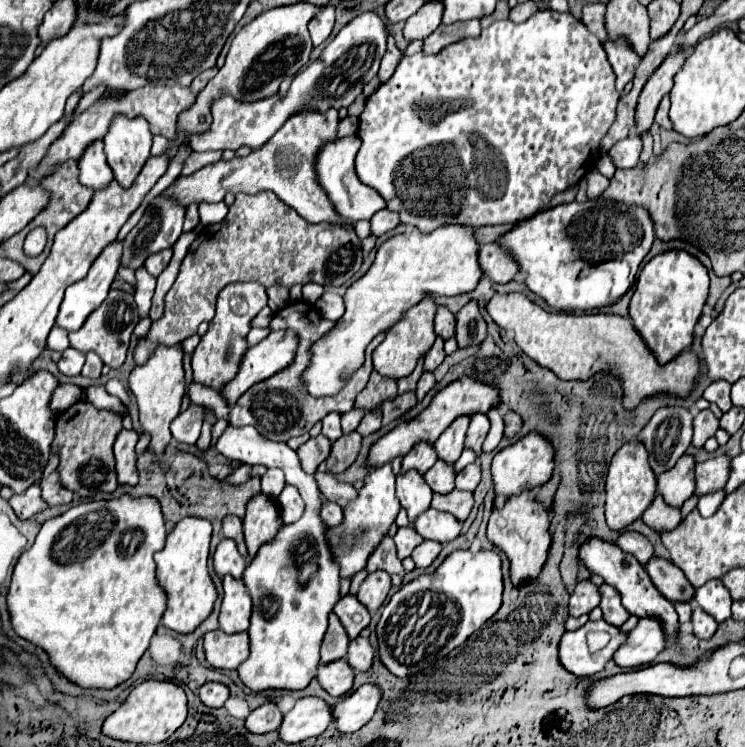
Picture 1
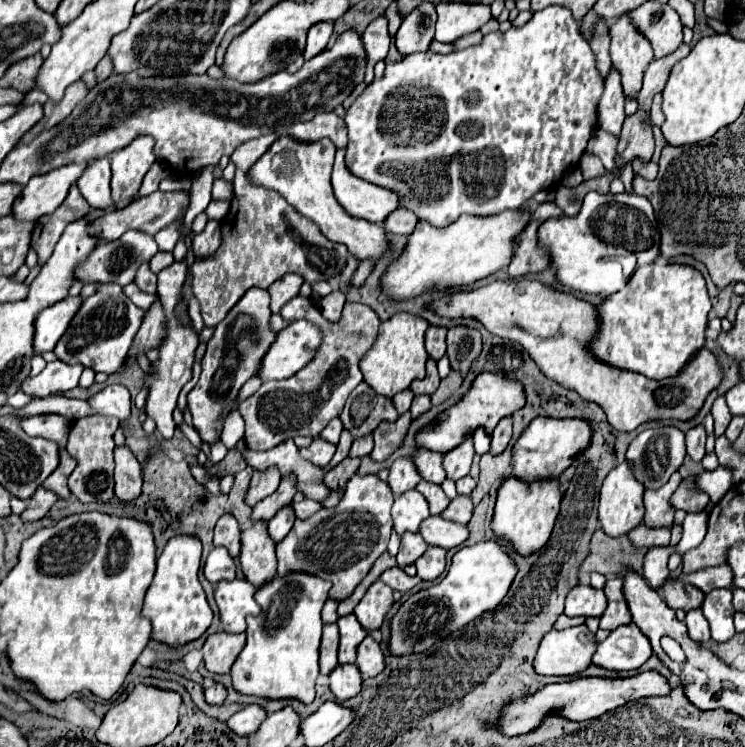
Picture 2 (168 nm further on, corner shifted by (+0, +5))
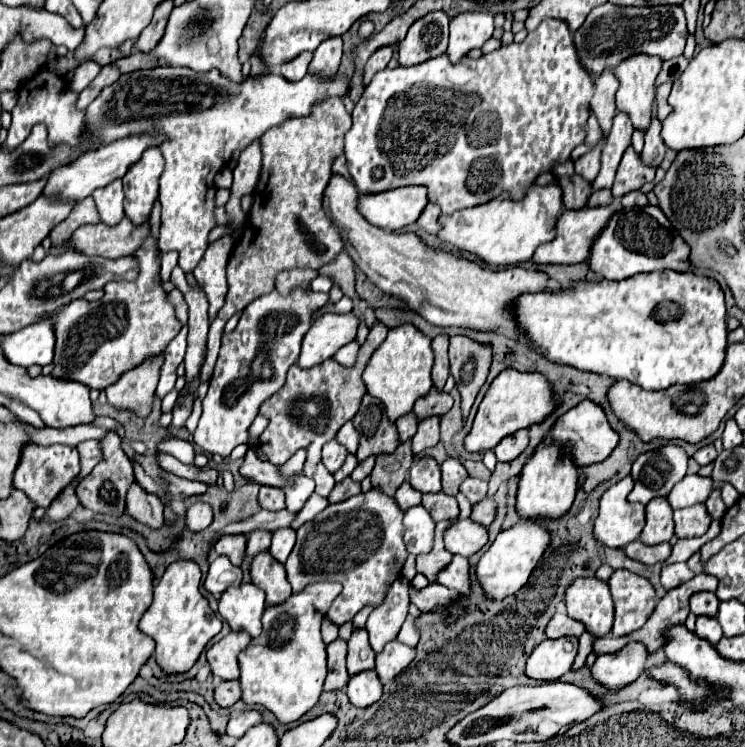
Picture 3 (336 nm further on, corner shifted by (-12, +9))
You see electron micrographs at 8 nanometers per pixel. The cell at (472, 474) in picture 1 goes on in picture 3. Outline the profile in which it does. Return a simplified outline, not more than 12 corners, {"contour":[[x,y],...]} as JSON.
{"contour":[[468,477],[460,485],[472,505],[482,501],[488,483]]}

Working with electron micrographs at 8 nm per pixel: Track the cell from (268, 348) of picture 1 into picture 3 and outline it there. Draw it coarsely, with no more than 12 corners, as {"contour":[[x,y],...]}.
{"contour":[[354,313],[320,315],[302,343],[308,369],[356,339]]}

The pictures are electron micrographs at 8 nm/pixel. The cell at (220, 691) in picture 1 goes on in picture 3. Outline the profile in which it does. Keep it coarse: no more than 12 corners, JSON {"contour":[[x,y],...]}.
{"contour":[[240,681],[216,685],[216,703],[232,707],[240,699]]}

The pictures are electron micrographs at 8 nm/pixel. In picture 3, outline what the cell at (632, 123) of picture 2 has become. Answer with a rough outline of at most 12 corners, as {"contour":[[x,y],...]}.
{"contour":[[634,149],[624,153],[612,197],[640,189],[656,169],[644,167]]}

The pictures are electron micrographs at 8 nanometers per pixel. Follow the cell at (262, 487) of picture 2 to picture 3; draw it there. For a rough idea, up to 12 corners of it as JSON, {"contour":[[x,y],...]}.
{"contour":[[260,487],[260,507],[284,509],[284,493],[278,487]]}

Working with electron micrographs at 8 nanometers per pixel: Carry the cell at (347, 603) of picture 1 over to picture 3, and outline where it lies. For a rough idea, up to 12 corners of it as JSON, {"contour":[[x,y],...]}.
{"contour":[[366,629],[354,631],[348,641],[348,673],[374,669],[374,651]]}

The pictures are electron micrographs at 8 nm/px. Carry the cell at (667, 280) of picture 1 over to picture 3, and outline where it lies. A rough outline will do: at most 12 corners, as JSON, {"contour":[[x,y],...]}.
{"contour":[[694,273],[512,301],[550,363],[648,391],[716,377],[724,293]]}

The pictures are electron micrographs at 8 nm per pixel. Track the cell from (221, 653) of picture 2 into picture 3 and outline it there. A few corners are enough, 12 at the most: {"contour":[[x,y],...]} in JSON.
{"contour":[[232,631],[206,651],[212,675],[238,679],[238,653],[252,637]]}

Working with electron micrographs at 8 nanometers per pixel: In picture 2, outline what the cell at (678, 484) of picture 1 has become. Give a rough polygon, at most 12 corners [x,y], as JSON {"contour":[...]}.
{"contour":[[680,471],[660,489],[644,493],[644,523],[672,525],[676,507],[670,503],[680,485]]}

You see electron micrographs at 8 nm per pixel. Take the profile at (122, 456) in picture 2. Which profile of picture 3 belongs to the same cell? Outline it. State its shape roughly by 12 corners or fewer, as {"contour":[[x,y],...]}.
{"contour":[[138,483],[128,489],[126,511],[152,529],[164,525],[162,503]]}

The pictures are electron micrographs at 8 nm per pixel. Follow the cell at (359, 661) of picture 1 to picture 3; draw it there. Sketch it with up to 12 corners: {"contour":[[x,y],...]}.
{"contour":[[392,641],[376,655],[382,683],[402,673],[416,649]]}

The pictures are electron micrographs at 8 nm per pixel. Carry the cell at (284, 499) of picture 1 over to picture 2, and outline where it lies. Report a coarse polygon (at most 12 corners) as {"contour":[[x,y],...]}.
{"contour":[[284,505],[268,523],[272,539],[284,539],[296,521]]}

